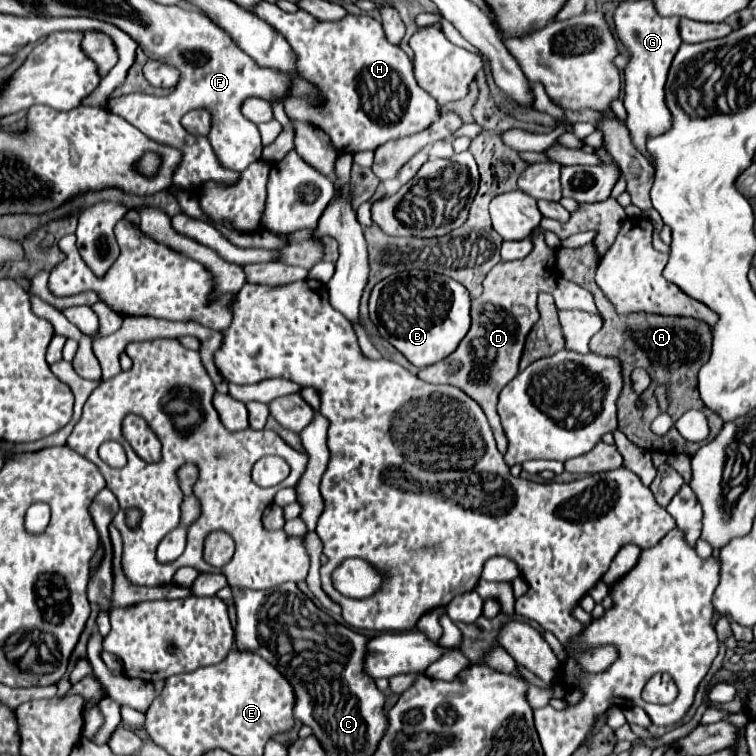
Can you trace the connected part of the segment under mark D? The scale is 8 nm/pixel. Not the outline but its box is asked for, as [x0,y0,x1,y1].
[418,231,602,453]

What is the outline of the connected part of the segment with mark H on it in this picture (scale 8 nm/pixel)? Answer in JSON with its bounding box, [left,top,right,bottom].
[252,3,440,155]

